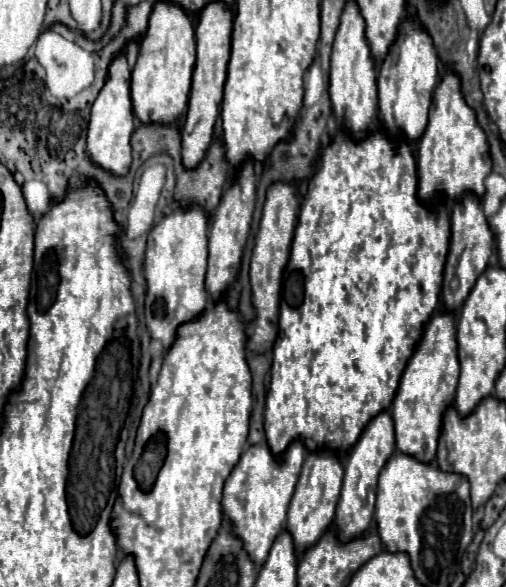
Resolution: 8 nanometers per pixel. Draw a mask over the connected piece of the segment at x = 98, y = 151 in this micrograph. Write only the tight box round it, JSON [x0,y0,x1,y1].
[86,52,136,178]

